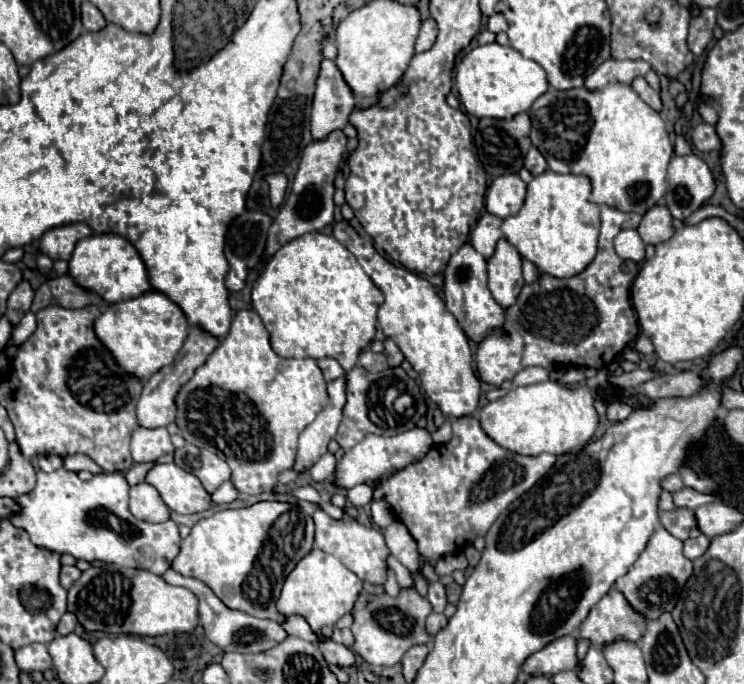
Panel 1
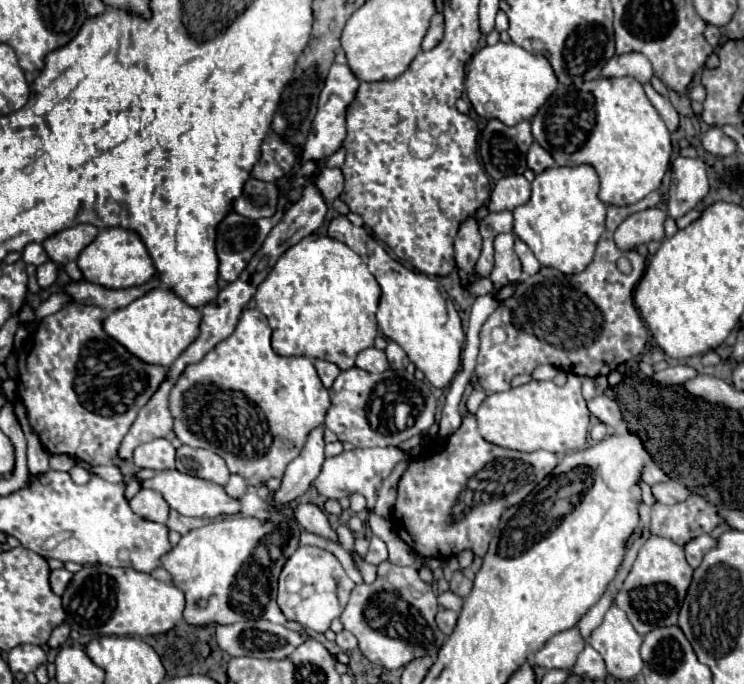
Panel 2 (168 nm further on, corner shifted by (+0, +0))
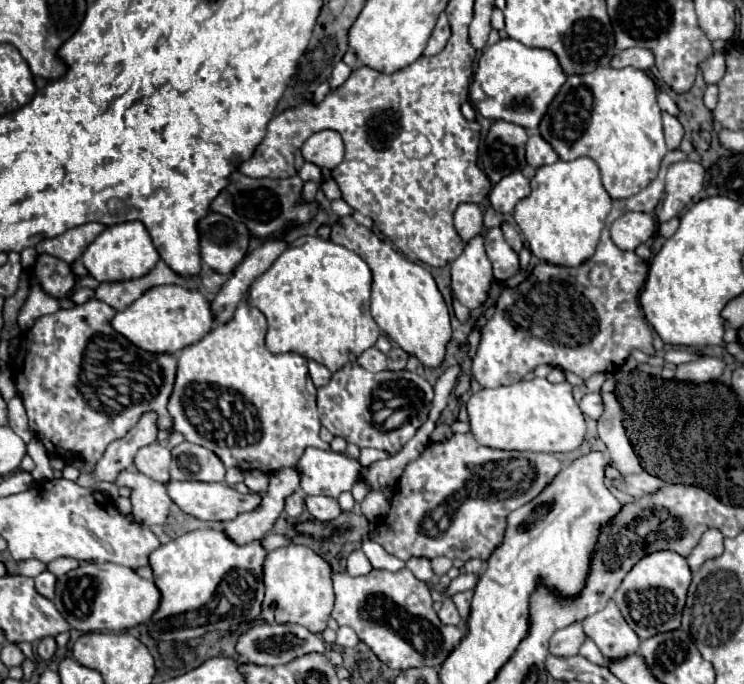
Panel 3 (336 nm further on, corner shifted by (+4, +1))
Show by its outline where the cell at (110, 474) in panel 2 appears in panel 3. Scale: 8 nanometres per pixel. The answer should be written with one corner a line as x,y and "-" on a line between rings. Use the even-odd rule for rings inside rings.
122,471
116,477
116,485
132,489
130,501
132,501
132,515
136,517
136,521
144,525
162,525
166,521
172,501
162,483
142,473

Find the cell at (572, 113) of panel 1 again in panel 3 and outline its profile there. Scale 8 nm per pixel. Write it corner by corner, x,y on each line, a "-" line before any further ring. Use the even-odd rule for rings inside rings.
600,67
586,75
568,77
558,95
548,105
548,111
542,117
538,131
542,139
554,147
562,161
572,161
576,157
594,159
602,173
602,185
614,201
632,197
638,191
642,191
648,183
652,183
658,175
664,155
668,153
668,147
664,143
660,107
656,103
656,87
644,71
634,67

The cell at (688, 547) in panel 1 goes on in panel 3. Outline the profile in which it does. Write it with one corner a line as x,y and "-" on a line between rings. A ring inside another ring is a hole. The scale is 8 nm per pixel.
708,529
702,539
698,541
698,545
692,549
692,553
686,557
688,559
688,565
692,569
692,573
696,569
700,569
700,565
706,561
706,559
712,559
712,557
718,557
722,551
724,551
724,535
718,531
718,529

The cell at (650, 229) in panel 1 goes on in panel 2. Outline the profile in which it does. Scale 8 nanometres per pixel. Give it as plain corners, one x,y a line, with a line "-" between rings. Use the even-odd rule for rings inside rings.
648,208
630,214
614,232
614,242
620,250
636,250
640,244
664,238
666,212
660,208

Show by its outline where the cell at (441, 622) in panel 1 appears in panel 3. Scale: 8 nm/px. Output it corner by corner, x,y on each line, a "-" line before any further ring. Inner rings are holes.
444,599
442,609
438,611
438,617
440,617
440,621
442,621
444,625
456,625
456,627
462,625
462,619
460,619
460,615
456,613
456,607
454,607
454,603
452,603
450,599

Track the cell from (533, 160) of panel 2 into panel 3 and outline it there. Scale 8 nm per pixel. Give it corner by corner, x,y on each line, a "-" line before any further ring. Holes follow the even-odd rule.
532,133
530,139
528,139
528,143
526,143
526,161
534,169
538,169
542,165
556,163
558,155
556,155
556,151
538,133

